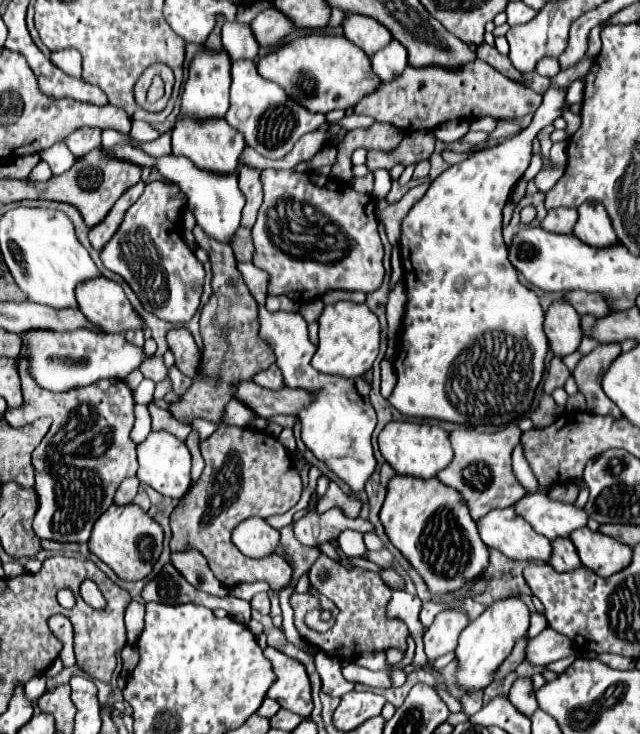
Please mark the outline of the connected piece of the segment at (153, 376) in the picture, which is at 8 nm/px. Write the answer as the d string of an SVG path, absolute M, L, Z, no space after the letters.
M150 356L140 364L140 372L144 374L144 378L150 378L154 382L160 382L168 376L168 370L164 366L164 360L158 356Z

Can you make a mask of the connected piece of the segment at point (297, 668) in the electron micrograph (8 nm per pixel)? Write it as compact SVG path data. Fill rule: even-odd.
M266 648L264 656L272 662L276 682L268 690L268 698L276 700L282 708L308 718L312 712L312 698L310 698L310 680L302 662L288 658L286 654Z

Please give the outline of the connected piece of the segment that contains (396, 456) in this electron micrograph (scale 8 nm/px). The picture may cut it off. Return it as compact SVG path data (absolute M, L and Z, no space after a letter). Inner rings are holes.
M390 422L378 436L380 452L386 458L386 462L404 476L416 476L422 480L436 478L440 470L444 470L452 458L454 450L450 446L448 434L440 426L430 424L414 424L414 422Z

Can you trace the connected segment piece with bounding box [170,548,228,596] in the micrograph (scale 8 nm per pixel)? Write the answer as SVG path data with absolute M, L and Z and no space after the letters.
M182 550L182 552L172 552L172 564L176 570L180 570L180 574L198 590L214 594L214 596L226 596L228 590L218 582L218 578L212 574L206 558L194 550Z

